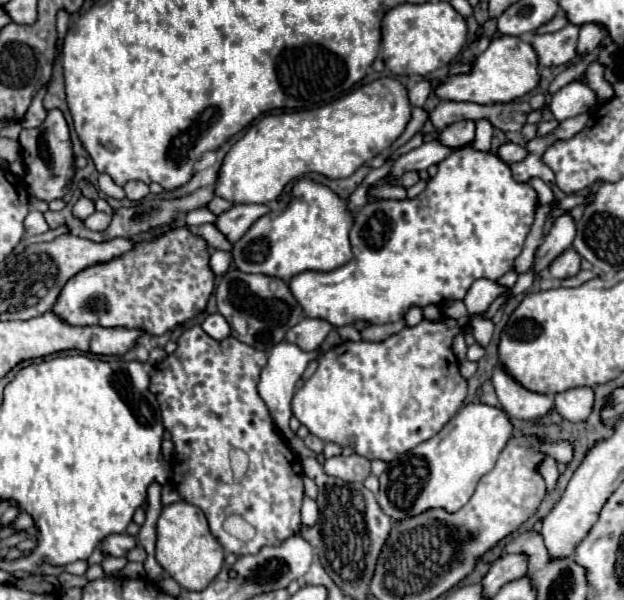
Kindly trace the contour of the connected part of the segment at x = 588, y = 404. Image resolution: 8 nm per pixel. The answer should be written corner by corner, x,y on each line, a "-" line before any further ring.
570,388
562,394
556,394
554,406
558,414
570,422
582,422
592,412
594,392
592,388

